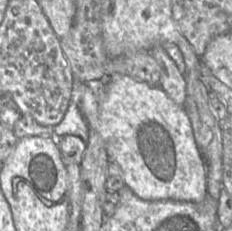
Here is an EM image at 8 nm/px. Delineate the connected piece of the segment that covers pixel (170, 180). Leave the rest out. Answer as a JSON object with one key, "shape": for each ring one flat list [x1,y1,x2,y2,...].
{"shape":[[127,75,117,76,99,83,79,86,76,86,74,80,74,89,71,102,78,105,90,129,99,133,101,139,105,142,109,158,121,167,125,186,131,189,137,197,145,201,175,200,195,204,200,204,206,200,207,179,205,163,197,146,190,119,183,106,178,105,171,100,161,87,150,86,145,82,137,81]]}

